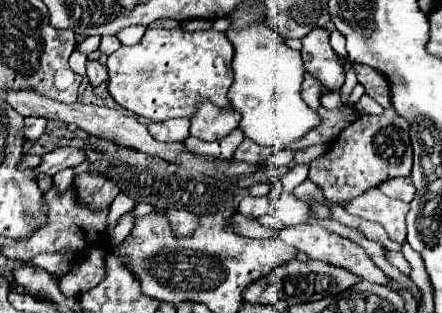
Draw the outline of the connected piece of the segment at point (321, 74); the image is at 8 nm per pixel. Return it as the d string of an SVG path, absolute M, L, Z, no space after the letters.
M315 28L303 38L305 70L323 84L327 92L337 92L345 80L345 58L335 54L329 44L329 30Z

